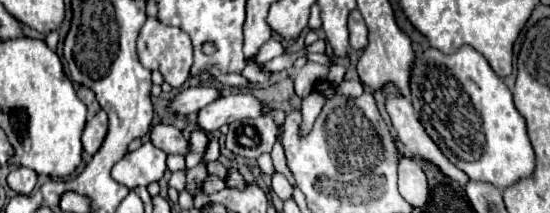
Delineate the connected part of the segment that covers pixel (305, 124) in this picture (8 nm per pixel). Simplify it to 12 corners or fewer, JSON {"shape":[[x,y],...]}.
{"shape":[[316,94],[302,98],[300,136],[310,134],[324,100]]}

